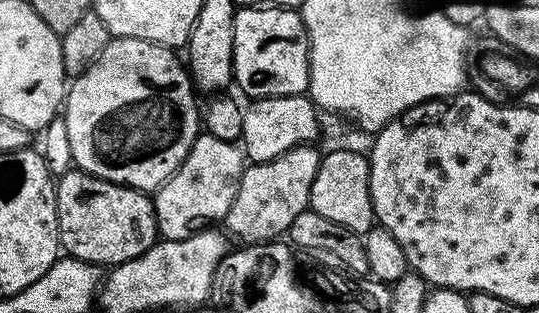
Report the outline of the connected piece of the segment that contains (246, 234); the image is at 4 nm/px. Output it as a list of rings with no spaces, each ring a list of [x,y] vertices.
[[[313,144],[298,145],[294,149],[284,151],[271,161],[255,161],[247,164],[242,170],[240,187],[236,191],[236,199],[232,199],[232,207],[228,207],[228,215],[224,218],[224,229],[231,238],[237,239],[246,245],[260,245],[269,243],[283,235],[289,234],[292,219],[300,215],[305,209],[310,208],[312,183],[316,183],[316,171],[320,167],[323,154],[314,150]]]

